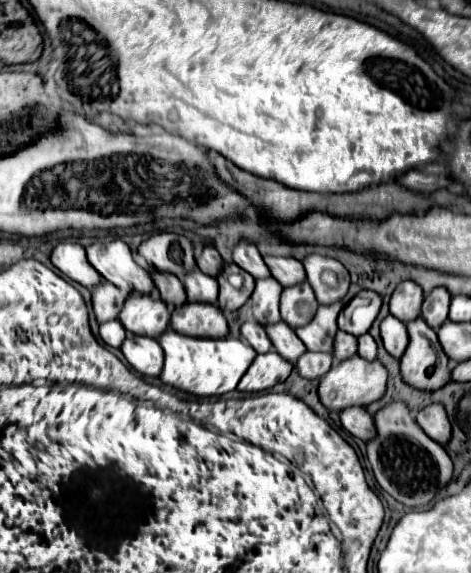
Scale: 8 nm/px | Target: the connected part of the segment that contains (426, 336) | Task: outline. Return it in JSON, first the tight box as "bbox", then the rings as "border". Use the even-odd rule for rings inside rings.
{"bbox":[401,317,451,391],"border":[[[417,317],[407,323],[409,347],[401,357],[401,377],[419,391],[437,391],[451,381],[449,357],[443,353],[435,331]]]}

